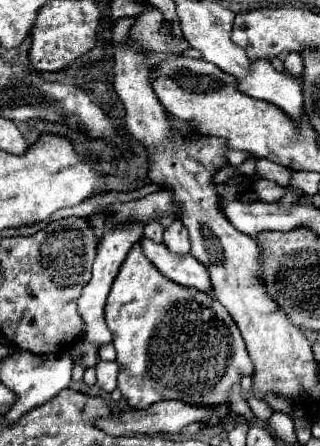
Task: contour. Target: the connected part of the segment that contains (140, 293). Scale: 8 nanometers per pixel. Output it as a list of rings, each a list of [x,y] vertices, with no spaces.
[[[139,243],[129,251],[119,269],[117,281],[111,287],[105,305],[105,321],[113,333],[113,345],[117,349],[119,391],[129,407],[141,409],[161,399],[179,399],[189,405],[213,409],[209,421],[203,423],[205,427],[215,427],[237,419],[237,413],[229,407],[229,393],[231,387],[241,381],[241,377],[251,377],[255,373],[255,365],[235,321],[219,301],[215,301],[213,311],[213,297],[209,293],[193,287],[181,287],[163,277],[141,253]]]

